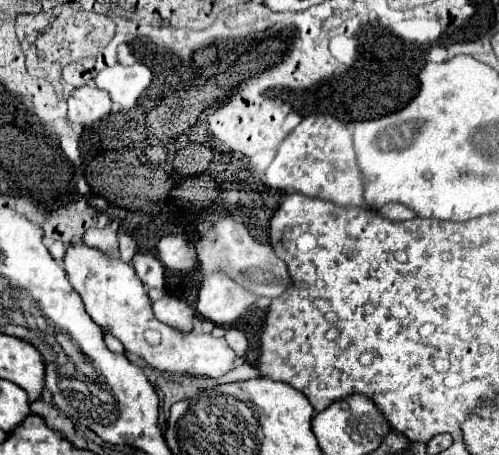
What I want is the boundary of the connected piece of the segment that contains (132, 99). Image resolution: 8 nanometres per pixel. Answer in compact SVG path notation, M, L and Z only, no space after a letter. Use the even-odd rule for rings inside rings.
M113 65L101 71L95 81L99 89L107 89L113 101L113 109L117 113L127 113L137 105L137 99L161 79L153 75L151 67L147 65Z

